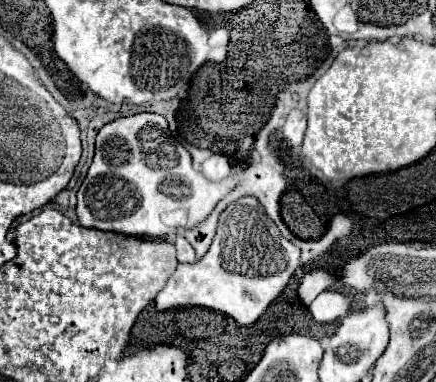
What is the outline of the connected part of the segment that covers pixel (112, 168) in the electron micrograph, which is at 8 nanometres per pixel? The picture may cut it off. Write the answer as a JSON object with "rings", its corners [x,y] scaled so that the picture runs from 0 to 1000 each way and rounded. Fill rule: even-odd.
{"rings":[[[310,298],[241,325],[222,351],[218,414],[204,450],[177,503],[177,571],[186,592],[255,602],[291,618],[346,618],[365,623],[397,613],[411,597],[433,602],[456,592],[489,555],[502,524],[511,524],[539,487],[544,455],[530,450],[502,476],[475,471],[461,450],[443,445],[438,403],[388,351],[383,314],[365,298]]]}

